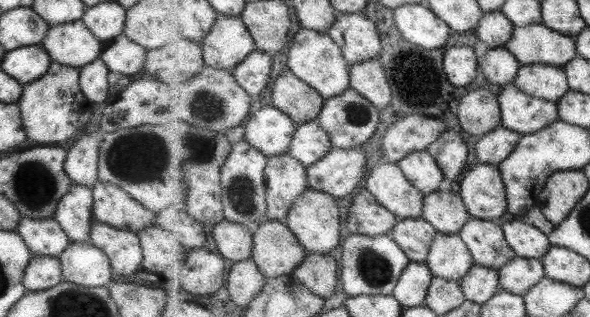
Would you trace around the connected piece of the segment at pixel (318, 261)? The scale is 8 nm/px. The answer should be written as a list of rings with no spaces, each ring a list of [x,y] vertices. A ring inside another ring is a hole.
[[[309,253],[305,261],[291,274],[315,295],[329,299],[341,282],[339,263],[327,253]]]

